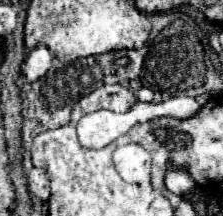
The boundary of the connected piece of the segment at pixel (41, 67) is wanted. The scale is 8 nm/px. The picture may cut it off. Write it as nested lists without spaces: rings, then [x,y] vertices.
[[[35,47],[33,51],[29,51],[25,61],[25,71],[23,71],[25,81],[31,83],[43,77],[51,69],[51,61],[53,61],[53,55],[49,53],[47,47]]]

